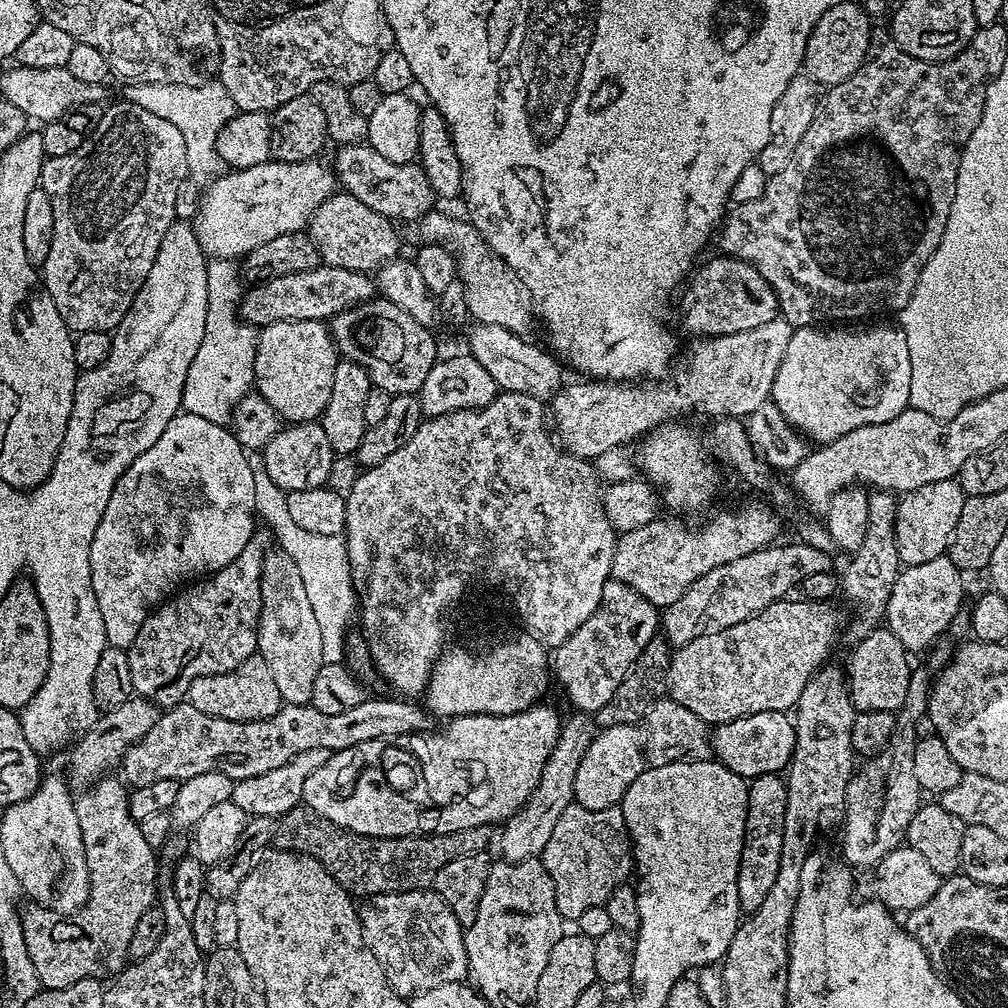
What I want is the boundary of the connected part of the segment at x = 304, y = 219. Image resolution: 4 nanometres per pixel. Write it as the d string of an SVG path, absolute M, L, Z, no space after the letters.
M272 158L267 164L228 170L217 175L207 185L208 193L205 194L204 201L196 212L196 220L194 219L196 237L205 256L217 260L235 261L237 258L243 258L250 250L258 250L258 246L278 238L278 234L305 231L318 206L322 206L322 202L333 196L338 188L335 171L329 165L327 168L320 163L319 159L286 162Z

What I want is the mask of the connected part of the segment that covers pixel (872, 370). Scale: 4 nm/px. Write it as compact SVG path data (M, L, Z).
M876 324L873 328L860 328L864 326L813 326L811 328L798 328L793 331L790 343L786 346L786 354L782 354L782 366L778 366L778 374L774 374L771 401L782 410L782 414L794 427L797 428L809 441L817 445L828 444L842 434L850 434L850 430L858 430L858 426L867 424L881 424L890 422L890 418L898 418L904 409L909 407L910 398L910 346L906 342L906 334L898 326L892 328L888 324Z

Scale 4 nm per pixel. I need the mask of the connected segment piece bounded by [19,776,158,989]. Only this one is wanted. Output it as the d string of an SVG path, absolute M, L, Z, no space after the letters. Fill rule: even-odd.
M115 776L101 777L95 784L91 785L87 790L75 797L76 813L78 814L78 826L82 826L82 846L86 850L86 866L90 874L90 894L84 907L78 909L76 912L69 912L67 914L62 912L52 912L49 908L41 908L38 904L29 903L28 909L19 913L22 934L26 942L26 951L30 954L30 959L37 971L37 977L40 979L41 989L46 988L61 988L62 986L74 986L74 982L82 982L82 978L94 978L95 980L104 980L105 978L115 977L117 974L124 971L126 965L129 963L128 951L130 950L130 937L134 935L134 925L138 923L138 918L142 918L142 914L146 914L146 910L153 907L158 900L158 871L156 872L156 860L158 864L157 849L151 848L146 843L146 838L142 838L142 830L138 821L130 814L128 809L128 794L129 789L125 787L123 781Z

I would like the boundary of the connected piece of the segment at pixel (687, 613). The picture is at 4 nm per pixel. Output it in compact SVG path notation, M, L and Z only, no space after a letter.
M776 542L767 548L759 548L754 554L746 554L734 562L718 566L710 570L710 574L702 574L702 578L698 578L698 582L690 585L682 594L682 598L678 598L678 602L663 609L662 635L669 645L679 646L707 632L726 630L726 626L738 626L738 622L746 622L746 618L766 610L766 606L770 606L774 601L785 599L791 593L788 591L795 584L796 587L803 585L804 580L811 578L813 574L829 571L828 559L830 559L829 553L816 550L809 544L799 542L779 544Z

